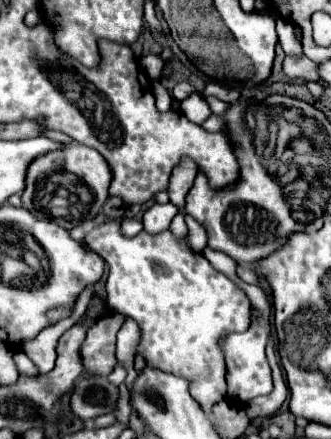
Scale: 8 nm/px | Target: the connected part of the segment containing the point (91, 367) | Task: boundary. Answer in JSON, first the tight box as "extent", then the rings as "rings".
{"extent":[82,312,124,376],"rings":[[[114,312],[98,320],[98,324],[90,328],[82,344],[82,360],[84,360],[86,372],[96,374],[96,376],[108,376],[114,370],[118,362],[116,360],[116,332],[120,330],[122,322],[124,322],[124,316]]]}

